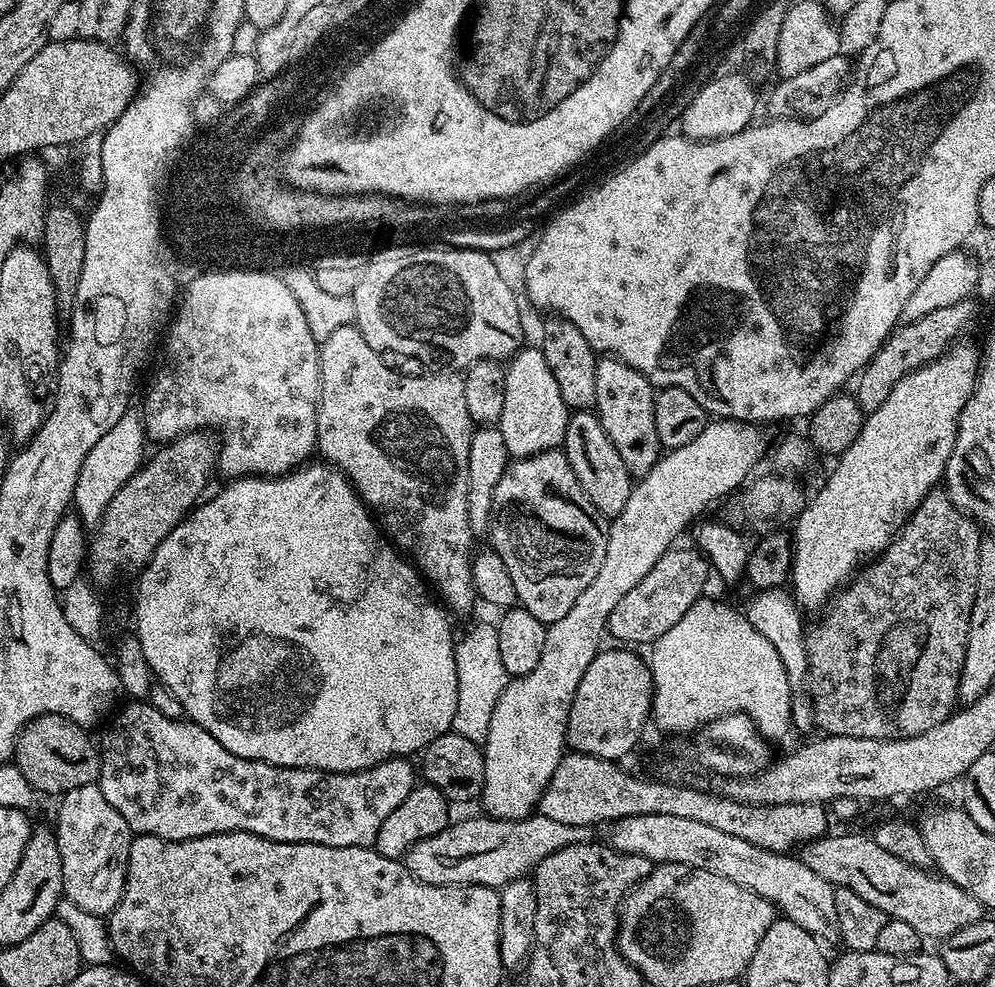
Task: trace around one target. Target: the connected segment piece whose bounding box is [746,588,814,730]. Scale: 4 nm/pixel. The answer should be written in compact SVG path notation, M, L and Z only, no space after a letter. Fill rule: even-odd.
M761 588L748 600L746 615L748 621L778 650L778 658L782 658L782 666L788 675L788 681L792 687L792 727L812 728L814 721L812 718L812 698L805 691L808 683L808 651L806 650L806 623L800 615L802 609L796 603L795 595L784 588Z

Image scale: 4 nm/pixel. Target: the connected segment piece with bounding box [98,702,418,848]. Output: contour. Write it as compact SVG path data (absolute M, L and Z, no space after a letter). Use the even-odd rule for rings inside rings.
M128 702L128 705L124 709L122 708L111 717L111 720L113 719L112 725L105 730L104 741L100 740L98 744L101 760L98 783L102 794L106 794L106 802L110 802L110 806L114 806L114 810L118 810L118 814L122 814L122 818L126 818L130 830L134 834L141 836L157 836L167 840L193 840L223 832L249 832L267 840L290 842L291 844L366 848L375 845L378 830L382 830L382 822L386 822L386 818L390 818L390 814L405 800L406 794L410 794L410 790L416 787L418 783L417 769L414 767L413 761L408 758L387 760L378 766L357 772L319 772L316 768L283 768L282 766L267 764L261 760L238 758L238 754L230 754L230 750L226 750L226 746L222 746L222 742L218 742L218 738L211 736L202 726L192 723L187 718L178 720L166 718L166 714L154 710L154 706L147 702Z

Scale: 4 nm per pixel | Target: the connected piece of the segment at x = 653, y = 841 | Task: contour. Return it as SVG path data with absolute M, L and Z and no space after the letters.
M642 814L638 817L623 817L611 825L611 847L626 854L642 854L642 858L658 864L685 864L694 866L698 870L710 870L710 874L718 874L722 878L730 878L730 882L738 882L746 890L766 898L773 904L777 913L782 914L783 919L793 920L802 930L806 930L812 936L825 938L837 935L836 923L838 914L834 914L834 885L826 882L819 874L814 874L810 866L806 866L795 855L782 852L771 852L756 846L745 839L734 838L717 827L706 826L705 823L694 822L693 819L678 818L669 814Z

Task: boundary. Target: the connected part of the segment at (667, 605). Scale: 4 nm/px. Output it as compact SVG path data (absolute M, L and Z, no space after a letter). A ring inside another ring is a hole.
M673 546L668 549L666 554L662 554L662 558L658 558L658 562L654 562L650 574L646 574L646 578L642 578L642 582L638 582L638 586L634 586L634 590L629 590L622 597L622 602L618 602L618 606L614 606L606 629L607 635L616 639L613 641L624 646L651 645L653 640L662 638L662 634L666 634L666 630L670 630L670 626L674 626L674 622L678 622L678 618L682 618L682 614L686 614L686 610L690 610L690 606L694 606L696 600L701 599L703 592L700 591L704 588L704 579L710 576L708 558L695 547L692 547L693 549L680 547Z

